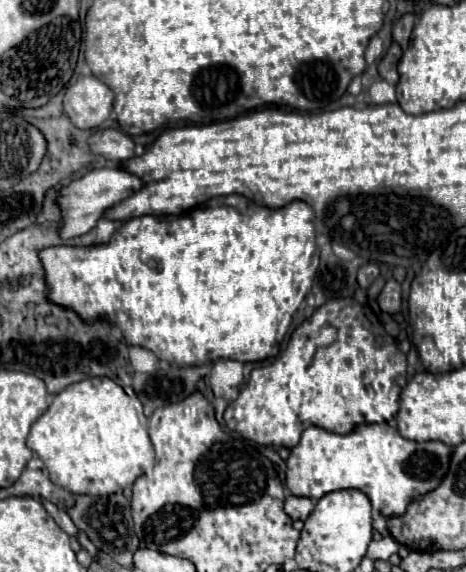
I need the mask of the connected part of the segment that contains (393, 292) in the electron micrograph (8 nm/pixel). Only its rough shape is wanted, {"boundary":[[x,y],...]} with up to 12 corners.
{"boundary":[[389,280],[379,304],[385,312],[401,306],[401,286]]}

